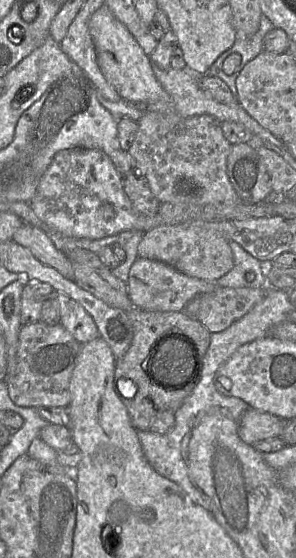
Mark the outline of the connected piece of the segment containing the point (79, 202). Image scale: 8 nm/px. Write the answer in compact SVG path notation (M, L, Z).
M71 148L58 152L29 204L50 230L73 238L100 239L122 231L146 233L162 225L158 212L146 216L133 208L123 188L123 177L109 156L97 149Z

